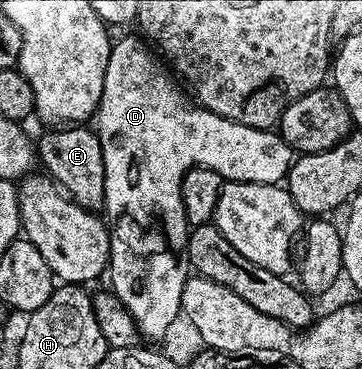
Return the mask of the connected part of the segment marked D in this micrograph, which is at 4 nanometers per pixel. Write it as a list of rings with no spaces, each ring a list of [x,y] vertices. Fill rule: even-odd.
[[[127,34],[111,45],[108,67],[104,76],[104,90],[101,92],[101,104],[98,106],[96,115],[96,123],[98,122],[96,133],[101,141],[101,151],[104,152],[105,200],[103,205],[106,222],[111,233],[110,256],[107,266],[108,279],[110,278],[111,282],[109,282],[109,285],[112,287],[114,295],[124,304],[124,308],[128,308],[132,320],[138,326],[139,335],[143,339],[155,338],[155,340],[161,340],[165,336],[168,324],[171,324],[172,320],[182,314],[182,293],[184,292],[184,284],[190,277],[190,268],[186,257],[190,225],[184,216],[182,196],[183,179],[187,172],[192,167],[206,166],[216,171],[217,174],[221,175],[223,181],[226,182],[272,183],[277,185],[289,175],[290,167],[293,166],[294,150],[293,147],[290,147],[284,141],[281,133],[277,131],[250,128],[244,124],[237,124],[235,121],[228,120],[226,117],[216,116],[211,110],[199,106],[173,78],[165,63],[146,48],[147,43],[141,37],[138,38],[134,37],[133,34]]]

